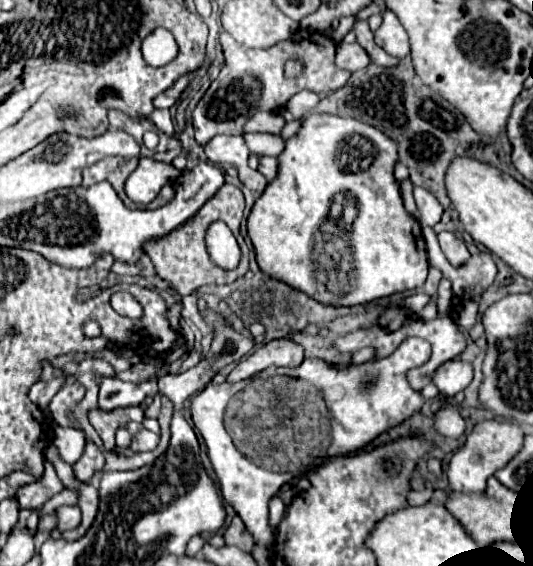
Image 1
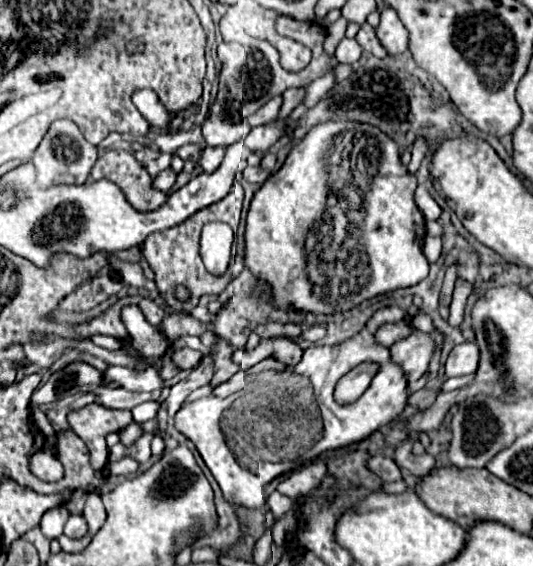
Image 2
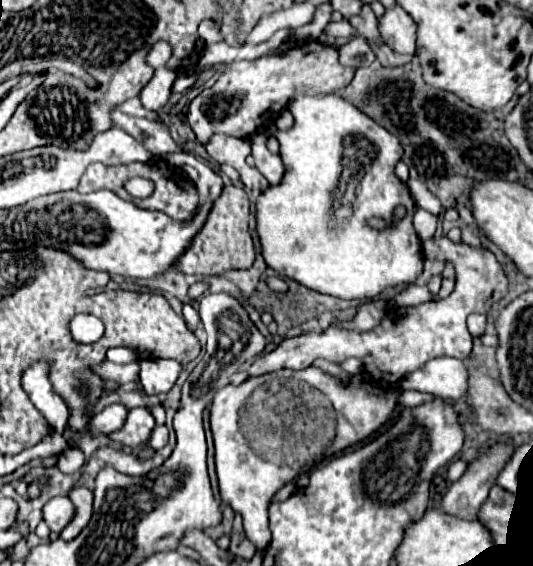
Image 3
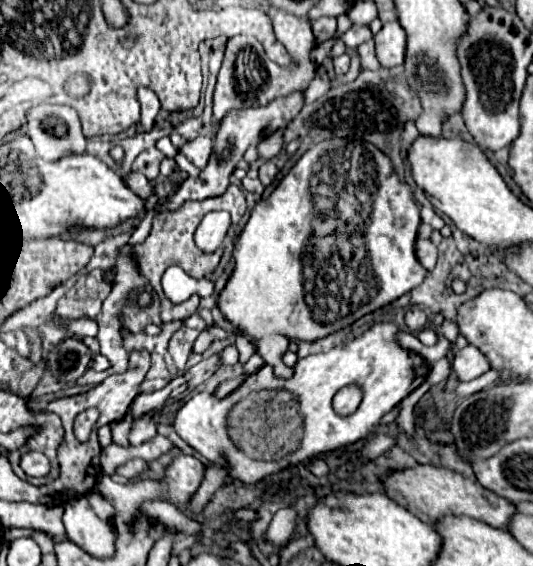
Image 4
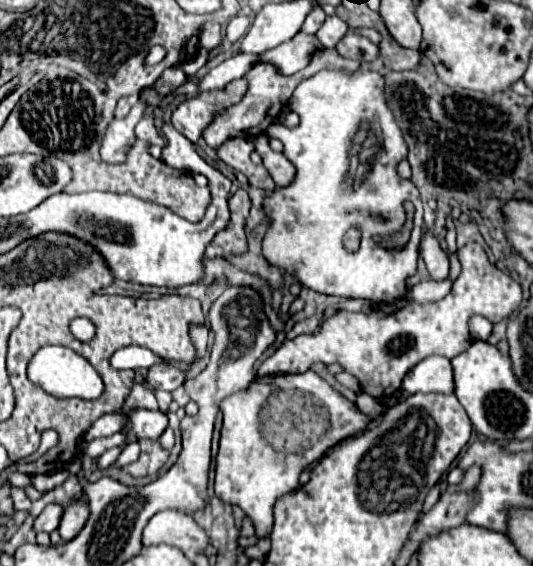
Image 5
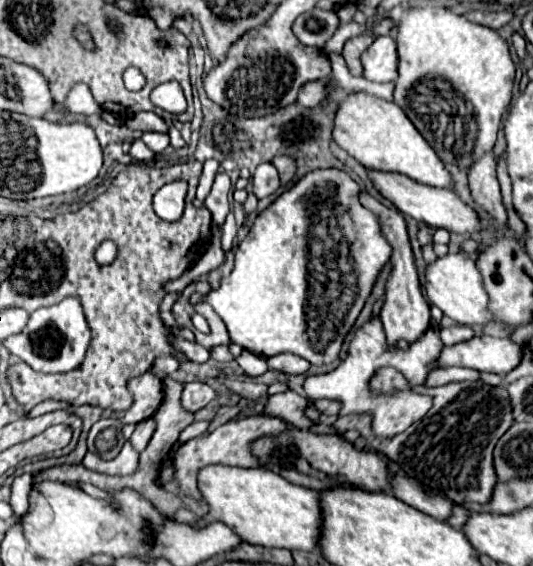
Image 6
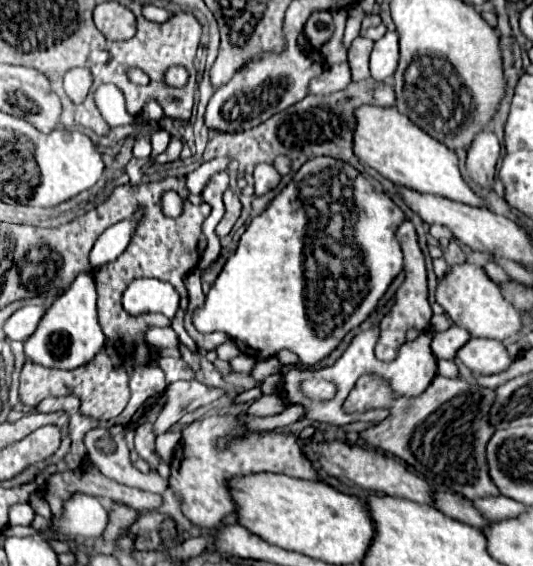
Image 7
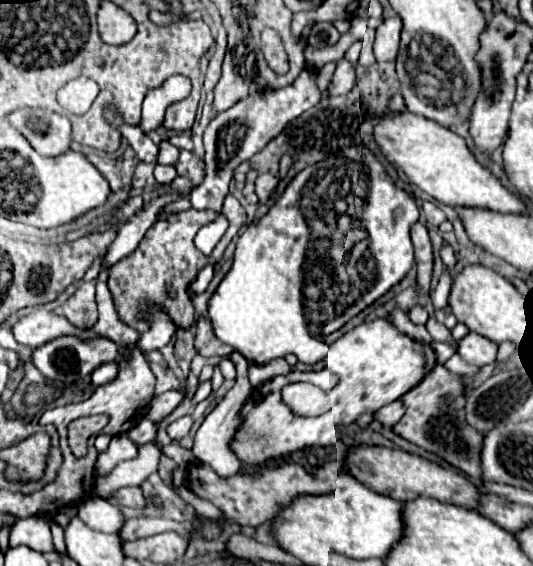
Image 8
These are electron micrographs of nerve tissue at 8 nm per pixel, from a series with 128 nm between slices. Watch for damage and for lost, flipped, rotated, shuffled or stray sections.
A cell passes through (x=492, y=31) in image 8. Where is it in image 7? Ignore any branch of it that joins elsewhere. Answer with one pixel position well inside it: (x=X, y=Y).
(x=482, y=159)

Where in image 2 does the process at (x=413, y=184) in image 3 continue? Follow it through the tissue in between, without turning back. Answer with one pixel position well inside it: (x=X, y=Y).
(x=431, y=210)

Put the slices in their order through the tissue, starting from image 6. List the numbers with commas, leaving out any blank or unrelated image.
6, 7, 8, 4, 2, 1, 3, 5

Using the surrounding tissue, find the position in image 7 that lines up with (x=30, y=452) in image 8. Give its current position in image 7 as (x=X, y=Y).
(x=31, y=442)

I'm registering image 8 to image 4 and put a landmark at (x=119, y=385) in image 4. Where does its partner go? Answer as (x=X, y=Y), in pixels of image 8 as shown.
(x=118, y=395)

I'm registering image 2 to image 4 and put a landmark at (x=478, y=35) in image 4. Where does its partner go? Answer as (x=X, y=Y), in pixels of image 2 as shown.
(x=477, y=27)

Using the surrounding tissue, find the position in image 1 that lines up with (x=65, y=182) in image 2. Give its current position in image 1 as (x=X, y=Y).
(x=64, y=174)

